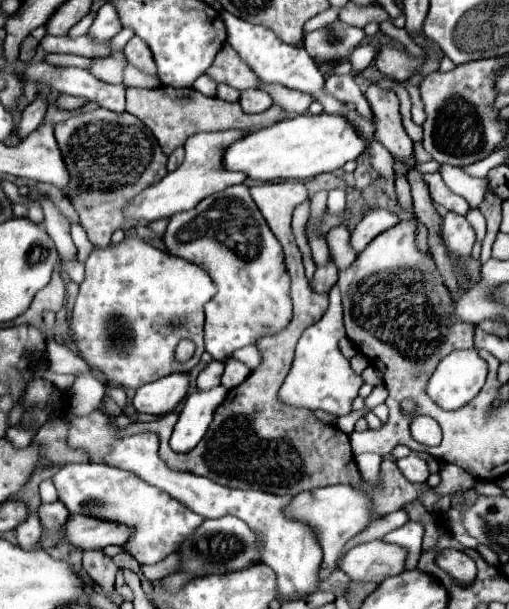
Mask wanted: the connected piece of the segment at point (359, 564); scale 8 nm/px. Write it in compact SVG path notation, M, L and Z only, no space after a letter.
M382 540L358 544L342 560L342 572L354 582L382 582L404 572L408 552L398 544Z

